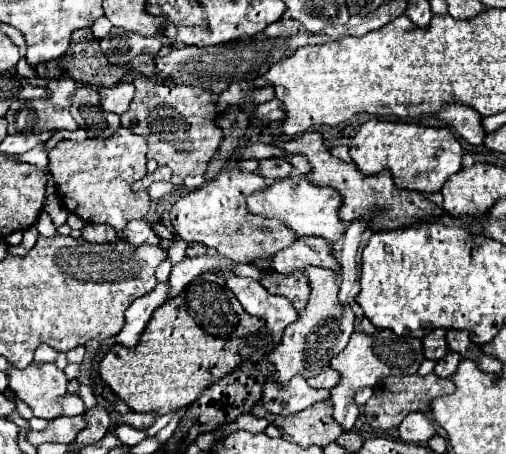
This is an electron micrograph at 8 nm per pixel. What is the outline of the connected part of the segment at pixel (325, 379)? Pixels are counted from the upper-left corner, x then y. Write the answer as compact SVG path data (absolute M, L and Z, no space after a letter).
M330 368L330 370L326 370L326 372L318 374L318 376L312 376L312 378L308 378L306 382L308 382L312 388L326 388L326 390L330 390L332 386L336 386L336 384L338 384L338 380L340 380L338 372Z

